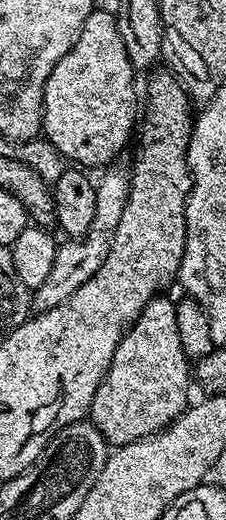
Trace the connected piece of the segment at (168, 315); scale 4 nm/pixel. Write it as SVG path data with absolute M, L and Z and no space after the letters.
M165 296L152 298L115 348L115 356L105 373L105 379L97 386L88 417L110 447L126 446L150 438L152 434L158 434L166 426L170 426L181 413L189 409L189 378L191 382L191 362L183 352L183 344L179 344L179 327L175 325L175 305L172 301L168 302Z

